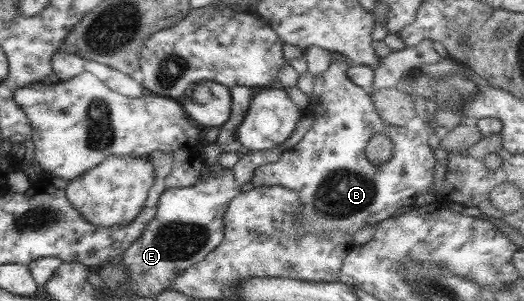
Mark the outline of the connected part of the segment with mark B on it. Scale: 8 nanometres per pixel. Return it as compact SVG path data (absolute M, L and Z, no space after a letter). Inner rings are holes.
M331 53L335 55L335 60L323 74L314 77L313 92L310 95L311 104L309 103L308 112L303 112L303 116L311 114L314 119L310 129L300 142L285 149L285 153L277 159L277 162L265 163L255 169L254 178L251 178L249 184L250 187L283 186L297 191L301 201L299 204L301 226L297 228L300 237L322 239L326 238L327 233L333 229L349 231L353 235L366 224L378 223L414 207L434 188L433 171L437 150L433 150L417 131L408 126L397 127L385 124L378 115L370 93L349 80L347 69L352 65L350 61L343 54ZM379 132L384 132L391 139L394 148L392 157L387 162L373 164L365 154L365 146L369 139Z

